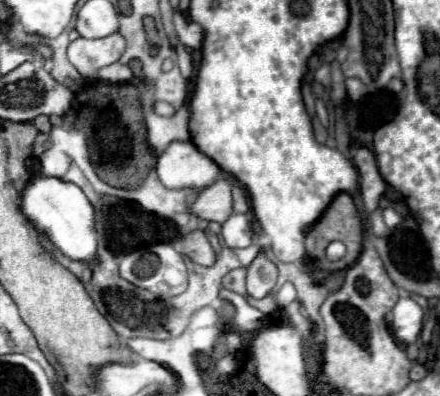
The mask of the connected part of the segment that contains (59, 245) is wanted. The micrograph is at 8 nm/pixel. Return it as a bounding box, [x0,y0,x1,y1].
[19,175,99,263]

